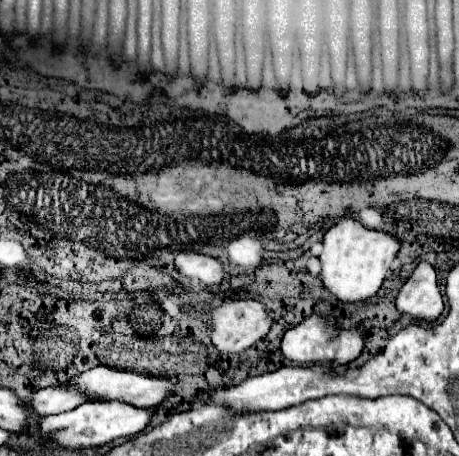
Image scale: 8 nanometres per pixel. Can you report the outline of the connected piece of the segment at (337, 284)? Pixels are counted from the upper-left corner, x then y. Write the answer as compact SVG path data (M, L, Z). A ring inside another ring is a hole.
M342 218L324 234L322 282L342 302L358 302L374 296L382 286L390 262L400 250L400 240L386 230L370 230L354 218Z

